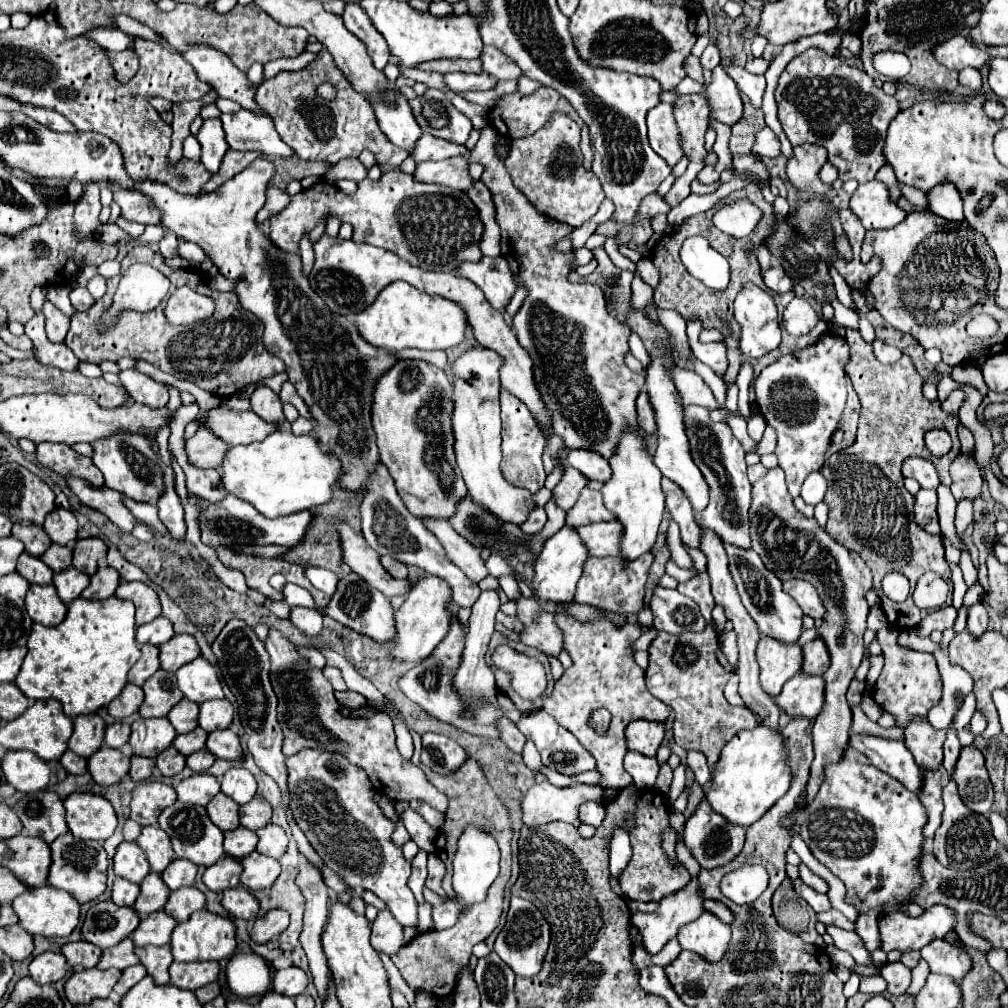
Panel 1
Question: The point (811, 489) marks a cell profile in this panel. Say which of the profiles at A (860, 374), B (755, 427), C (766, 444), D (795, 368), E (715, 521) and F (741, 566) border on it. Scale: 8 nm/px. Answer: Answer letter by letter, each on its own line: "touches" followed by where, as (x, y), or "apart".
A: touches (826, 483)
B: apart
C: apart
D: touches (805, 479)
E: apart
F: apart

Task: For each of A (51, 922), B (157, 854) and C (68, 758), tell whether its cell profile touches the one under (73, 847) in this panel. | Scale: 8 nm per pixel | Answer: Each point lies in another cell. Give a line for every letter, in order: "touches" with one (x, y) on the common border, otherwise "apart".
A: touches (66, 891)
B: apart
C: apart

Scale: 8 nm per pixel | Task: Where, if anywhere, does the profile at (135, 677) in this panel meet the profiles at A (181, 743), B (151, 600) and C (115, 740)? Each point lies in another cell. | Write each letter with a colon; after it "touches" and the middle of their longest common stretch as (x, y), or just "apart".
A: apart
B: apart
C: apart

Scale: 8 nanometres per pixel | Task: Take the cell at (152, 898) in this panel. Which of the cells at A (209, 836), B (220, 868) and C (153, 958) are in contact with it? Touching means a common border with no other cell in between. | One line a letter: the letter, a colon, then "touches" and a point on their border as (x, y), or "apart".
A: apart
B: apart
C: apart

